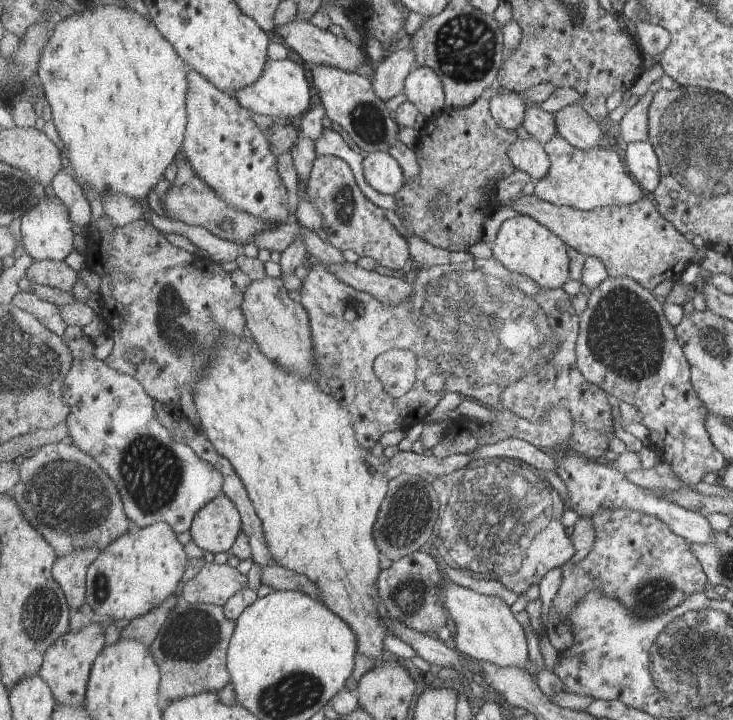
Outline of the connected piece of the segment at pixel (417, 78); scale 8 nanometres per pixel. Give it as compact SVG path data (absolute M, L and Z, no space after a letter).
M428 66L413 69L413 73L407 77L404 93L426 116L426 120L436 118L447 107L443 81Z

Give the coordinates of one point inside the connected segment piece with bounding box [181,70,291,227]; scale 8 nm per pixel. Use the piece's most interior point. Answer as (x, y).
(227, 149)

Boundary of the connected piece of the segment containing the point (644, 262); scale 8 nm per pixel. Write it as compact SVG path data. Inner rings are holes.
M525 195L521 198L515 199L514 201L511 201L510 203L507 203L506 206L509 206L513 210L515 210L519 215L529 215L535 218L535 220L538 220L541 224L544 224L549 230L552 230L554 233L556 233L557 236L560 236L570 248L577 249L578 251L581 251L584 255L595 255L599 256L603 262L605 262L608 273L611 277L629 277L632 279L635 279L639 284L642 284L647 290L650 290L653 292L655 287L658 287L662 284L662 282L665 282L666 280L676 280L679 278L683 268L685 266L689 265L694 258L694 255L698 253L697 249L693 246L691 241L687 242L681 234L679 234L678 230L675 230L675 227L673 224L669 222L669 220L663 215L663 213L659 209L658 203L655 201L654 197L645 196L643 197L639 202L636 202L635 204L629 205L629 206L610 206L610 207L603 207L600 209L593 209L592 211L584 211L575 207L570 206L557 206L556 204L553 204L552 202L543 200L542 198L539 198L537 195ZM683 248L687 248L687 265L684 264L684 261L682 261L681 265L674 265L673 264L673 258L677 258L677 260L681 260L683 256L685 256L685 250Z

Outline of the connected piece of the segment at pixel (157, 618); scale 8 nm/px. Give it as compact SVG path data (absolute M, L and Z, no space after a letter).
M177 592L164 603L161 603L159 607L149 611L147 615L137 617L123 630L122 636L139 639L146 645L151 646L161 627L165 624L169 613L178 605L180 598L180 593Z

